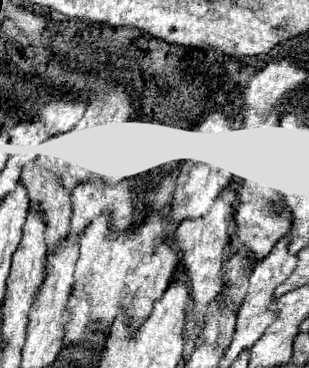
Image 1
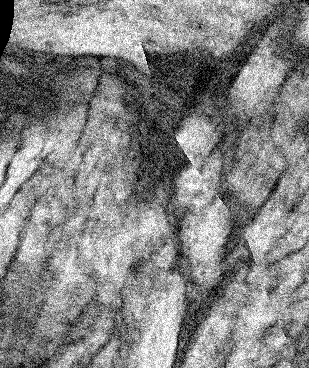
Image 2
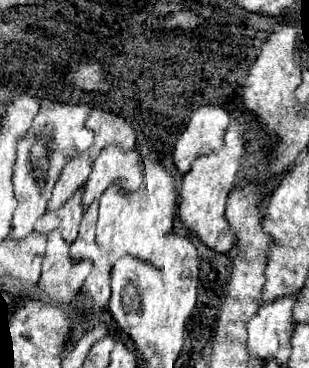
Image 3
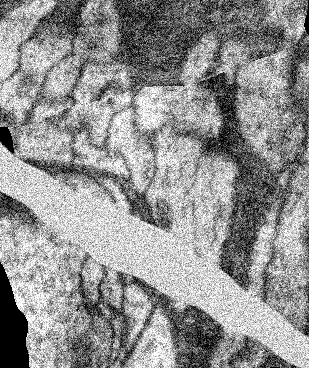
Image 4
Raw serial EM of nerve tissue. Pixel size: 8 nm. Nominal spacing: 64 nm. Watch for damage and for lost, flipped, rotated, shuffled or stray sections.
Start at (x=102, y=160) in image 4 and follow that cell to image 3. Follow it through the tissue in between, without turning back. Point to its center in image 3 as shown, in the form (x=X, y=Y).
(x=61, y=279)

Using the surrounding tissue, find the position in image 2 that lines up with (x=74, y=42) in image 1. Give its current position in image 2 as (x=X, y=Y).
(x=61, y=78)

